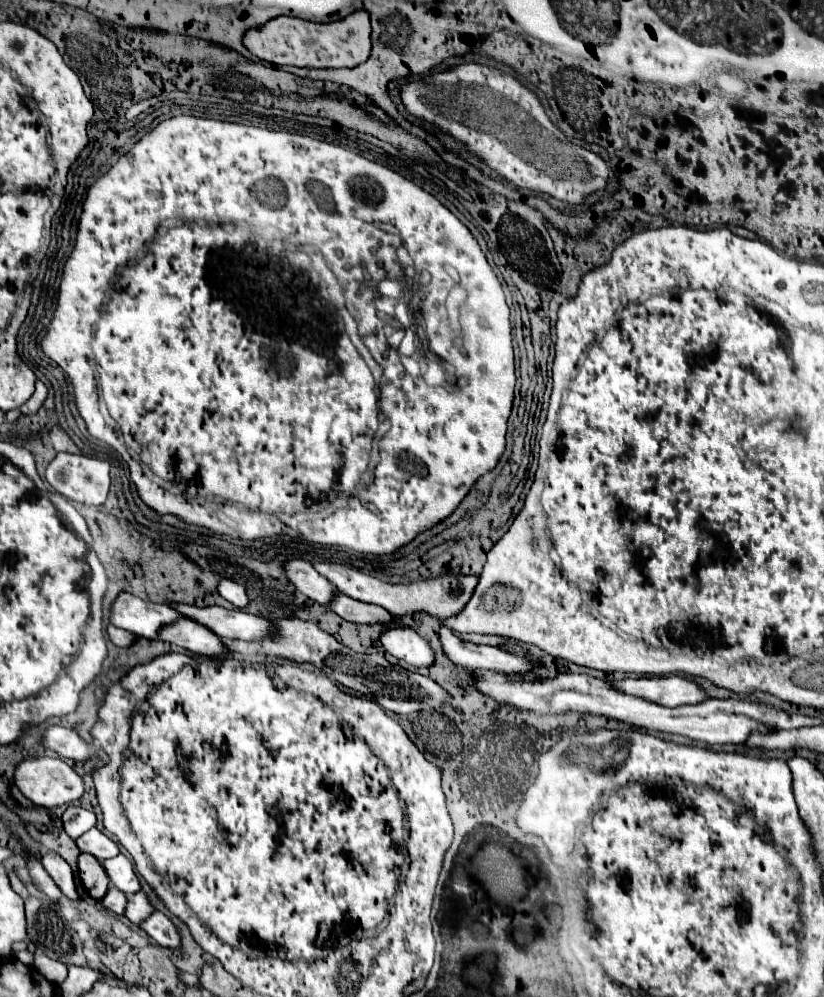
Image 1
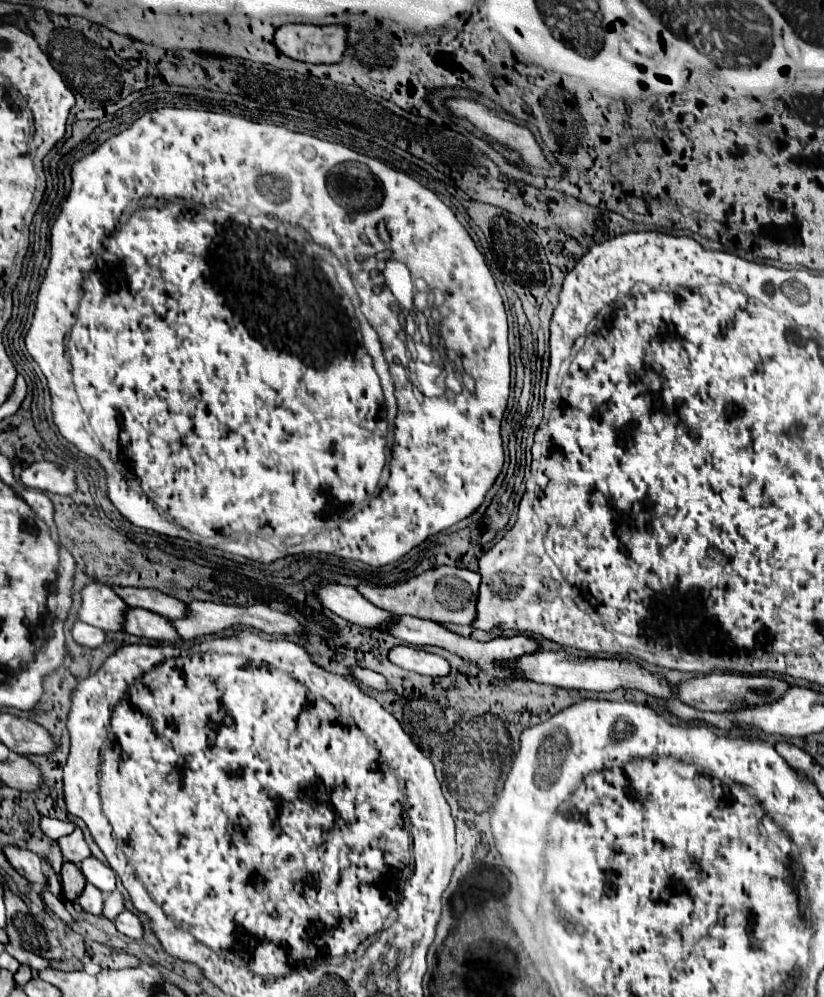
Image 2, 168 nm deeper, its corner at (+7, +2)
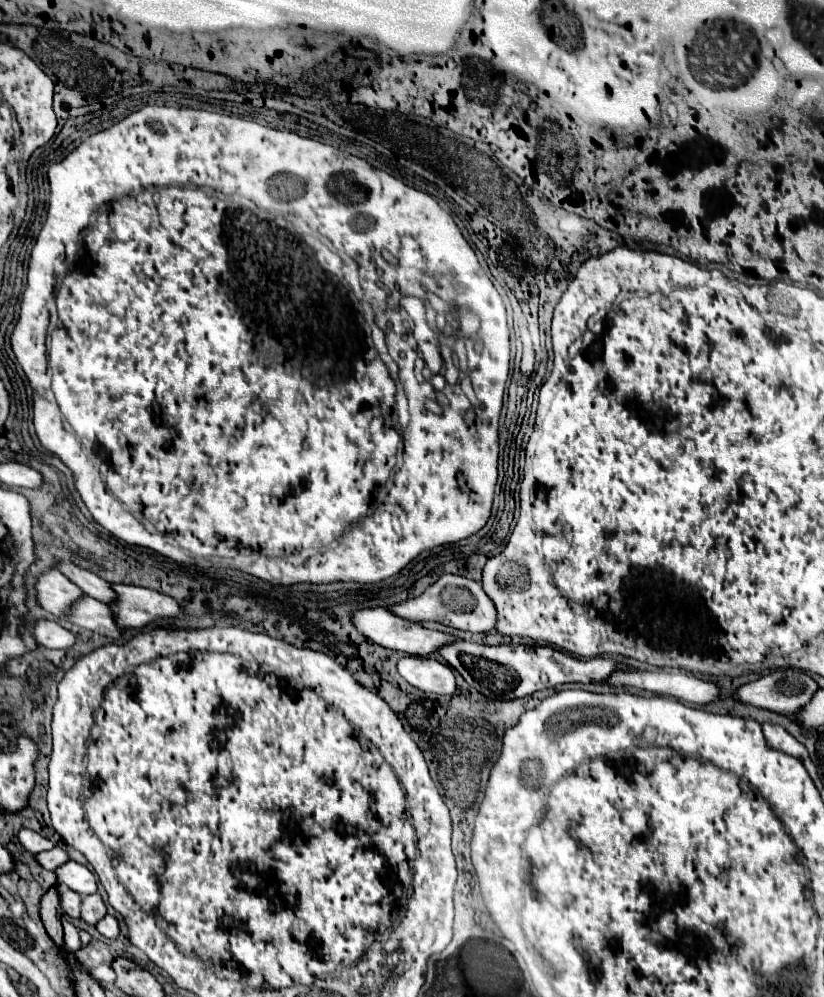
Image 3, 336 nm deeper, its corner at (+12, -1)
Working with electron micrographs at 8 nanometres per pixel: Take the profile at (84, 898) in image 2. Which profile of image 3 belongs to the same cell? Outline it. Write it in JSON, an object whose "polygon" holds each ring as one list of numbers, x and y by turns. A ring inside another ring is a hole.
{"polygon":[[64,884,58,886,60,888,60,900,62,900,62,910,72,916,78,918,80,916,80,908,82,908,82,896,78,896,78,892,66,888]]}

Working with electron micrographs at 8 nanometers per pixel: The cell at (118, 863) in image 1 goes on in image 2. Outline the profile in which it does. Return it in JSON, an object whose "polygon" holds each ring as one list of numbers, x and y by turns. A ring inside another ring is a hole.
{"polygon":[[87,857,81,861,81,873,87,883,95,885,99,891,109,893,115,889,115,873,109,865,101,863,95,857]]}

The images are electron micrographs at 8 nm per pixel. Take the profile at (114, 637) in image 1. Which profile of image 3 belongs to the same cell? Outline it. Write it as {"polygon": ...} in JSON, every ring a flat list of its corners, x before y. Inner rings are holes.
{"polygon":[[38,620,34,636,46,648,70,648,76,644,76,636,54,620]]}

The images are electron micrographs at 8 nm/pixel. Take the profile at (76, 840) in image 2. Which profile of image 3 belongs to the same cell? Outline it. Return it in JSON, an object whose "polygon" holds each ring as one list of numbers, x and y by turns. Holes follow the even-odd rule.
{"polygon":[[54,846,52,850,46,850,46,852,40,852,38,856,38,862,46,868,46,870,52,870,52,868,58,868,58,866,62,866,66,860,70,860,70,856,68,856,68,852,66,850,62,850,60,846]]}

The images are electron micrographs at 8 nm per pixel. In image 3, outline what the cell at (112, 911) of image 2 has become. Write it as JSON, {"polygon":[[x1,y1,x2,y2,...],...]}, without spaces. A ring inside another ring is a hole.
{"polygon":[[98,892,90,894,82,900,82,918,88,924,98,924,98,920,102,920,102,916,106,916,106,912,108,912,106,902]]}

